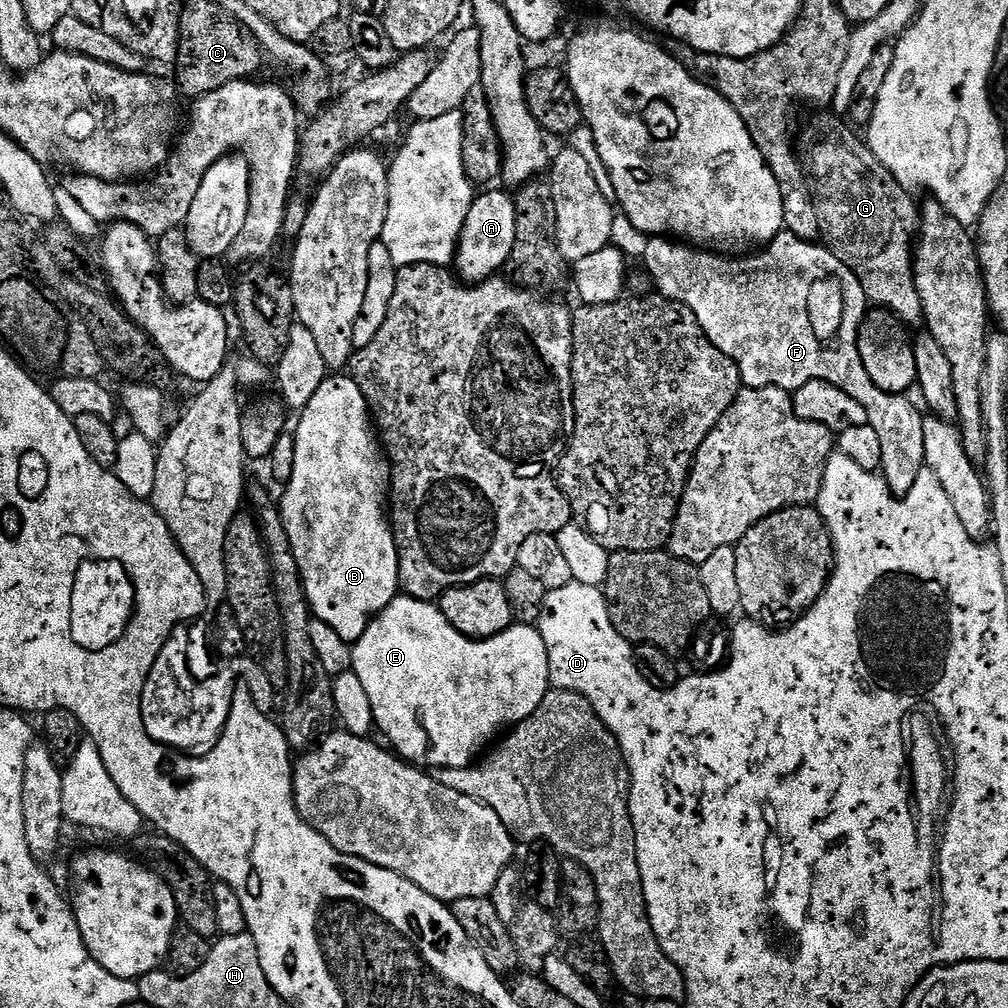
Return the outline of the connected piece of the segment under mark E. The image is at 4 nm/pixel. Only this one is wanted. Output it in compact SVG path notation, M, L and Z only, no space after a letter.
M403 594L397 595L396 599L390 602L390 606L382 609L370 622L366 634L362 634L362 638L352 644L352 671L358 674L362 687L366 690L367 697L370 698L376 728L388 735L389 742L387 741L387 743L390 745L391 751L401 760L424 770L467 768L501 733L515 728L523 720L530 718L530 714L534 714L534 710L538 710L538 706L542 706L542 698L550 691L550 658L539 627L513 623L511 628L506 629L502 634L491 636L489 640L472 640L458 630L454 630L454 626L450 626L450 622L446 622L446 618L435 603L415 600L412 596Z

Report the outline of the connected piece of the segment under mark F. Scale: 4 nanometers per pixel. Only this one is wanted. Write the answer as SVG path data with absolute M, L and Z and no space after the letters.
M787 230L779 232L767 246L743 258L729 258L714 252L697 250L671 238L652 238L644 248L644 264L655 291L665 300L685 304L702 326L706 338L722 354L734 361L740 371L740 383L746 388L784 388L789 394L812 380L821 380L842 389L866 410L868 423L878 430L882 442L880 467L893 496L905 496L925 468L924 422L907 395L884 393L867 374L858 342L860 325L870 308L868 296L858 278L827 247L798 238Z

